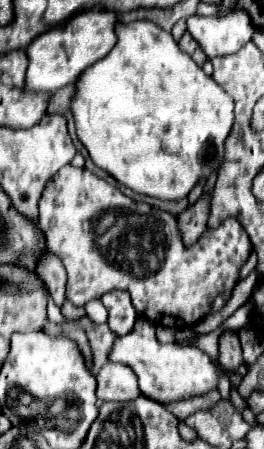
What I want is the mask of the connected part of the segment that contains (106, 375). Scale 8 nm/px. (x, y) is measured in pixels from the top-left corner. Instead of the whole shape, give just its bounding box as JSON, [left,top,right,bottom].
[96,364,140,402]

